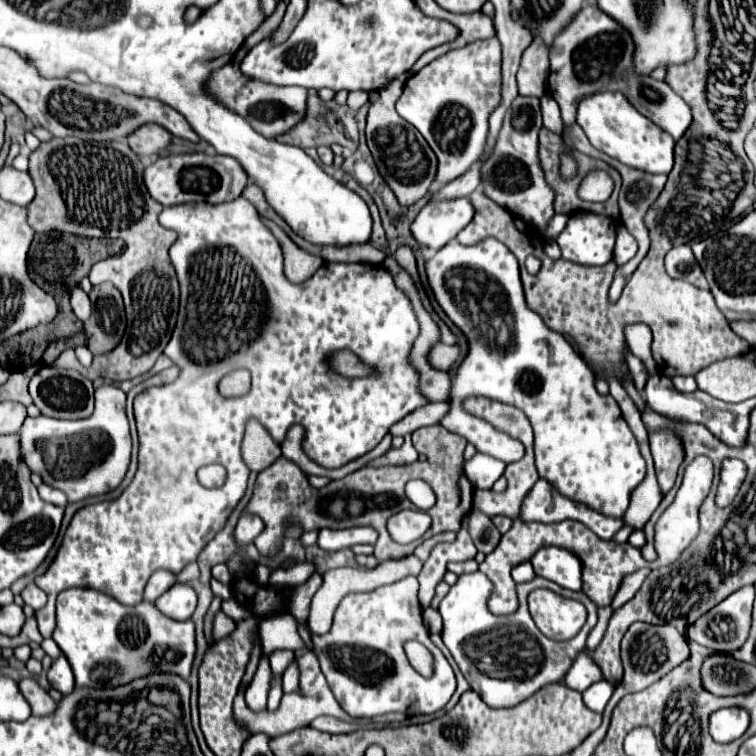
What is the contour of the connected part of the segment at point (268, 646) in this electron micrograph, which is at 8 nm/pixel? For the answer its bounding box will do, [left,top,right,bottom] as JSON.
[261,614,303,656]

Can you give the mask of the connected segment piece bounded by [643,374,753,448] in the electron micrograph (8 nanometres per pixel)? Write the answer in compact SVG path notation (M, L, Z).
M653 374L649 376L647 384L645 384L645 390L643 390L643 396L645 396L645 402L649 404L651 410L663 414L663 416L677 416L685 422L697 422L697 424L703 424L705 428L709 428L709 432L713 436L717 436L723 444L731 446L731 448L743 448L747 444L747 434L749 434L749 412L751 412L751 402L753 400L745 400L745 402L739 402L739 404L729 404L729 402L723 402L723 400L717 400L701 390L695 390L691 394L685 394L685 392L679 392L675 390L673 382L669 376L665 374Z

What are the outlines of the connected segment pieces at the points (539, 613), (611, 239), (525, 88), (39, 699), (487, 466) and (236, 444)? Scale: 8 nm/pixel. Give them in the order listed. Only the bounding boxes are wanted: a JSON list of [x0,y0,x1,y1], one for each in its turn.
[[529,588,587,640],[557,214,617,266],[517,40,549,96],[19,678,55,716],[465,452,505,490],[35,196,429,638]]

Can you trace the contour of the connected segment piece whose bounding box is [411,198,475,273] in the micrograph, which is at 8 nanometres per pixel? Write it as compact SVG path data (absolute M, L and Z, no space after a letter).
M469 198L431 200L417 214L411 232L421 244L427 273L427 260L431 260L449 240L453 240L475 216L475 206Z

